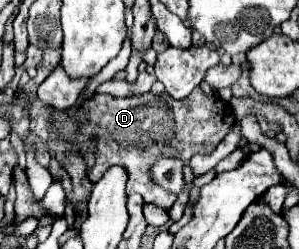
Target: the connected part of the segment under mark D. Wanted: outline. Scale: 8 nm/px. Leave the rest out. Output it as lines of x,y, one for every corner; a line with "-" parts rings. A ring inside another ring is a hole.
197,86
187,98
175,100
167,92
155,96
153,92
145,92
141,96
129,96
129,98
113,98
109,94
95,94
91,102
83,104
83,110
87,114
87,122
79,128
77,120
69,122
63,118
61,112
55,114
55,126
61,128
61,136
67,138
69,134
75,134
75,144
81,148
81,142
89,136
97,136
97,154
95,154
95,166
89,172
89,180
97,182
99,176
109,166
123,166
127,172
127,194
141,194
147,204
157,204
163,210
169,210
173,202
177,200
175,194
169,190
163,190
159,184
151,180
151,166
155,164
155,158
159,154
167,156
179,156
181,160
187,160
193,154
209,154
217,148
217,144
227,136
227,132
235,126
237,118
231,110
231,106
221,100
213,100
205,96
205,92

